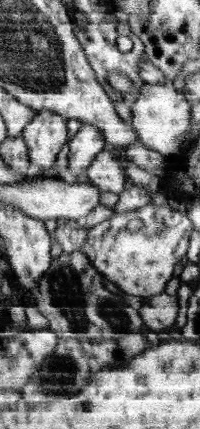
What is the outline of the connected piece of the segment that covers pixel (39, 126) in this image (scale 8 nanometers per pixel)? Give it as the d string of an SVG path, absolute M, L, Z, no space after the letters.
M41 112L23 132L23 142L29 148L29 162L37 168L39 178L45 180L49 176L55 176L57 168L57 154L63 150L65 144L69 144L69 120L51 114Z

